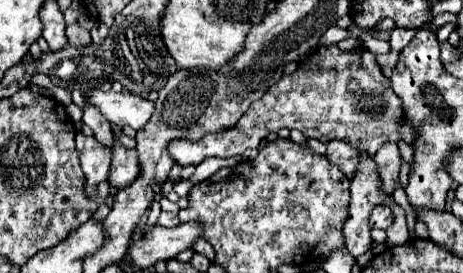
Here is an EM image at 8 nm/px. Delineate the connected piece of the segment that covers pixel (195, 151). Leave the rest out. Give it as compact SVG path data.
M332 44L318 46L314 56L300 62L294 74L284 76L264 94L262 100L252 104L234 128L206 134L196 142L184 138L172 140L172 144L168 144L168 152L174 164L198 166L210 156L230 158L244 154L248 148L258 148L270 132L278 132L282 128L300 130L306 138L316 138L324 144L330 140L342 140L368 156L374 156L386 142L396 144L404 140L408 146L414 146L414 128L406 120L402 100L394 94L390 78L382 74L376 56L366 48L342 52L336 44Z

